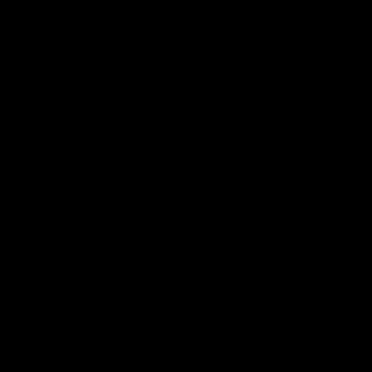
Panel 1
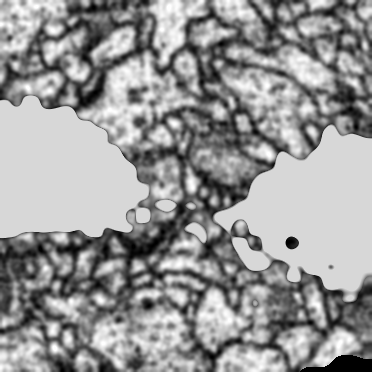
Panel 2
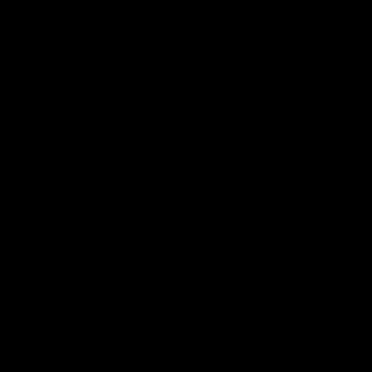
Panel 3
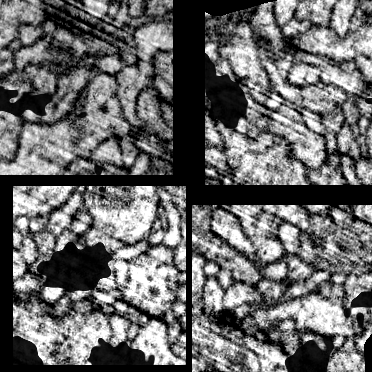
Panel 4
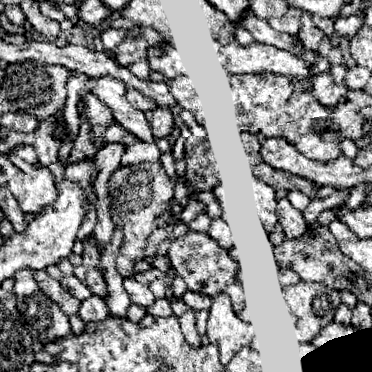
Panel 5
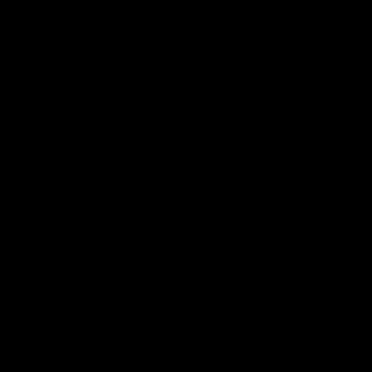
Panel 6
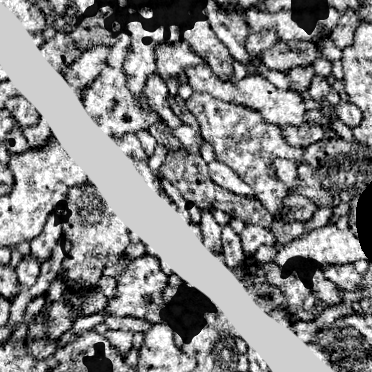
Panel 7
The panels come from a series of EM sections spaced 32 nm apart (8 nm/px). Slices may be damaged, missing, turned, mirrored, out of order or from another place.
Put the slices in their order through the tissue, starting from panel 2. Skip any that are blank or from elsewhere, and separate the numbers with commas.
2, 7, 4, 5

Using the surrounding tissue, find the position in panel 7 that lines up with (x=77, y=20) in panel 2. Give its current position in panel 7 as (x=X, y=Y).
(x=54, y=33)

